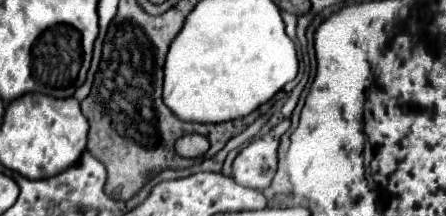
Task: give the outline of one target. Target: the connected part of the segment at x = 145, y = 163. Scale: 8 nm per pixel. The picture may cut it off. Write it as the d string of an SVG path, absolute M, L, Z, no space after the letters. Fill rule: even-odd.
M150 46L150 50L102 50L100 66L94 76L90 94L80 102L84 116L90 122L88 150L106 164L108 180L106 194L120 200L130 200L146 180L166 168L188 168L194 162L212 158L222 146L246 130L258 114L230 120L224 124L192 124L178 120L162 102L162 68L168 46ZM184 134L202 134L210 140L210 150L198 158L182 158L174 150L174 142Z

